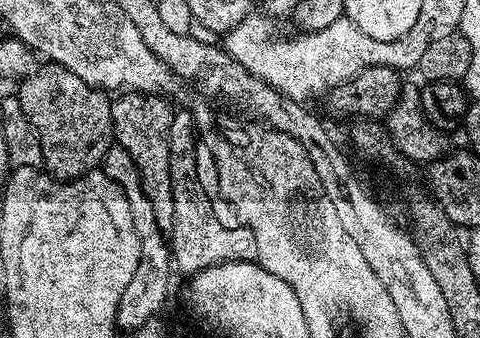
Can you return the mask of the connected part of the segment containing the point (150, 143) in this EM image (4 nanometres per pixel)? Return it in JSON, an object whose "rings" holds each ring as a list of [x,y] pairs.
{"rings":[[[124,93],[112,101],[112,132],[114,141],[123,152],[129,153],[140,172],[140,187],[154,207],[154,219],[161,231],[172,228],[174,195],[170,187],[170,123],[174,105],[169,98],[154,93]]]}

